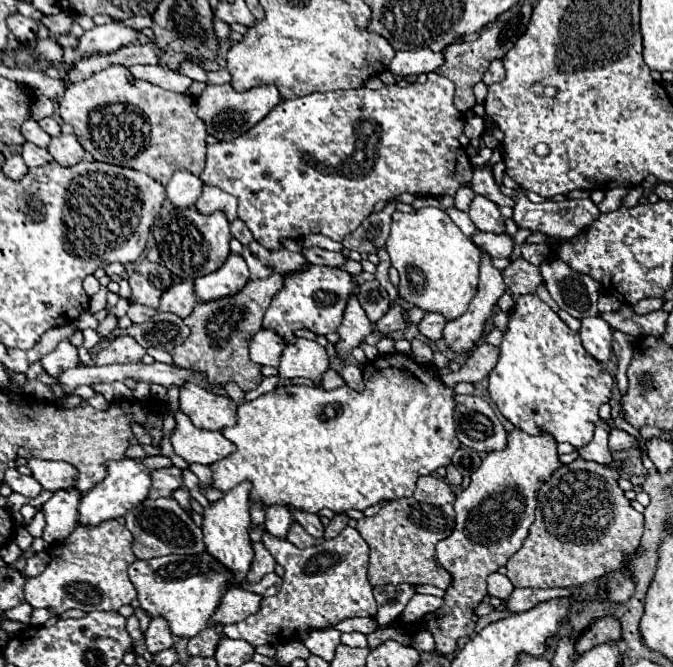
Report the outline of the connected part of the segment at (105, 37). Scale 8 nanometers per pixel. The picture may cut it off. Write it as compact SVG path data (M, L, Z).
M108 23L108 25L96 25L90 31L84 31L84 35L78 39L78 53L82 57L94 57L94 55L106 55L122 45L128 45L130 41L138 39L138 31L124 27L120 23Z

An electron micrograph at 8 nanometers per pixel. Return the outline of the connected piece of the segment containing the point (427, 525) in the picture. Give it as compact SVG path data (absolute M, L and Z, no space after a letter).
M426 475L416 481L416 491L410 497L394 499L384 505L374 517L362 517L356 525L360 535L370 545L368 579L372 585L420 585L430 583L440 589L450 585L450 575L436 561L436 543L446 539L454 527L454 493L450 485L438 477Z

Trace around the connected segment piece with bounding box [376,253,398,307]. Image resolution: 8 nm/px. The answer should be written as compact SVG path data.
M378 253L378 257L382 259L382 263L378 265L378 271L376 271L376 279L378 279L378 283L388 291L388 295L390 295L390 307L394 307L396 305L396 299L398 299L398 291L396 291L396 287L390 283L390 279L388 279L388 267L390 267L390 257L386 255L386 253Z

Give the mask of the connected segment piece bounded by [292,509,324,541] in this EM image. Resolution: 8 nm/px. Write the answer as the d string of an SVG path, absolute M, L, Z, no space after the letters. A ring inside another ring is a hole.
M292 509L292 515L294 515L296 523L300 523L312 537L316 537L318 541L322 541L324 527L322 527L318 515L312 515L312 513L306 513L306 511L296 511L296 509Z

